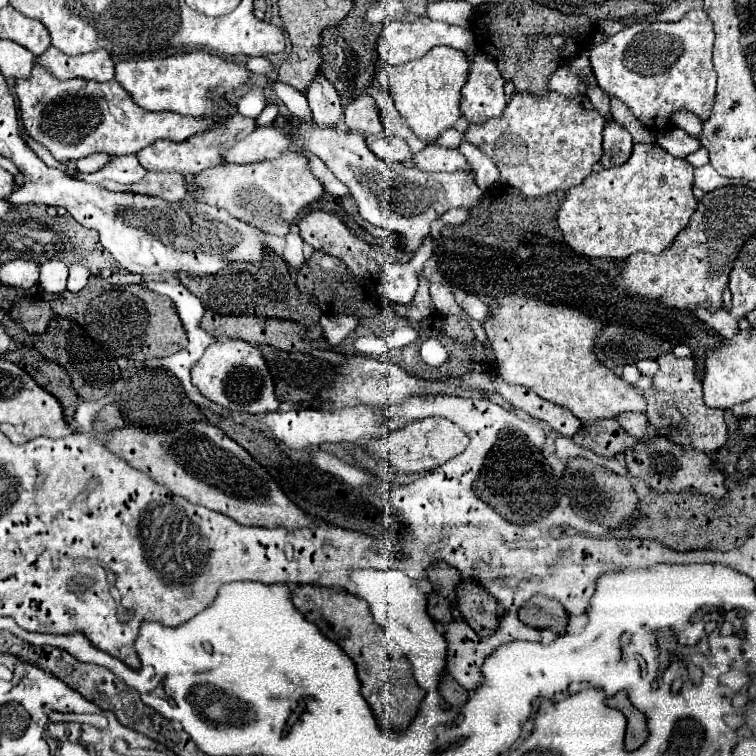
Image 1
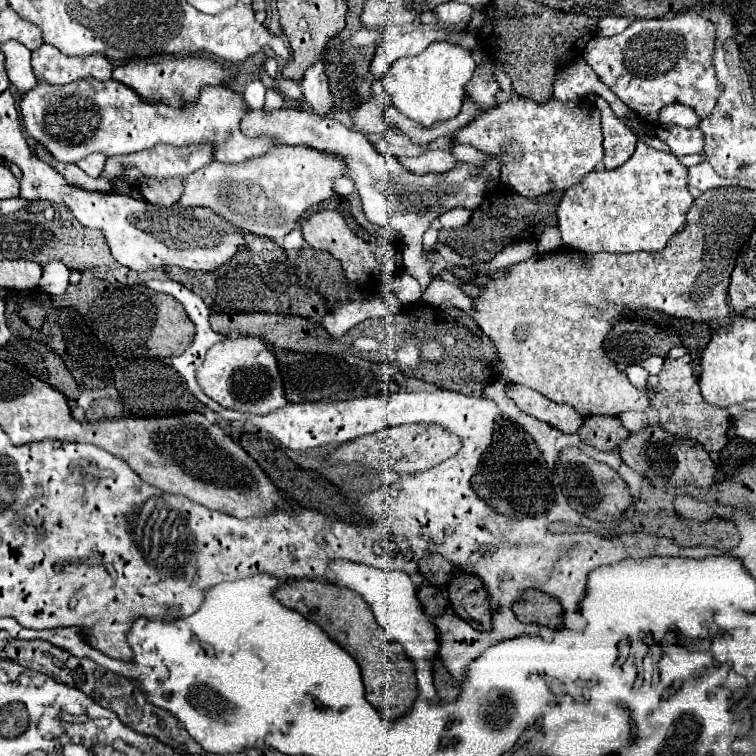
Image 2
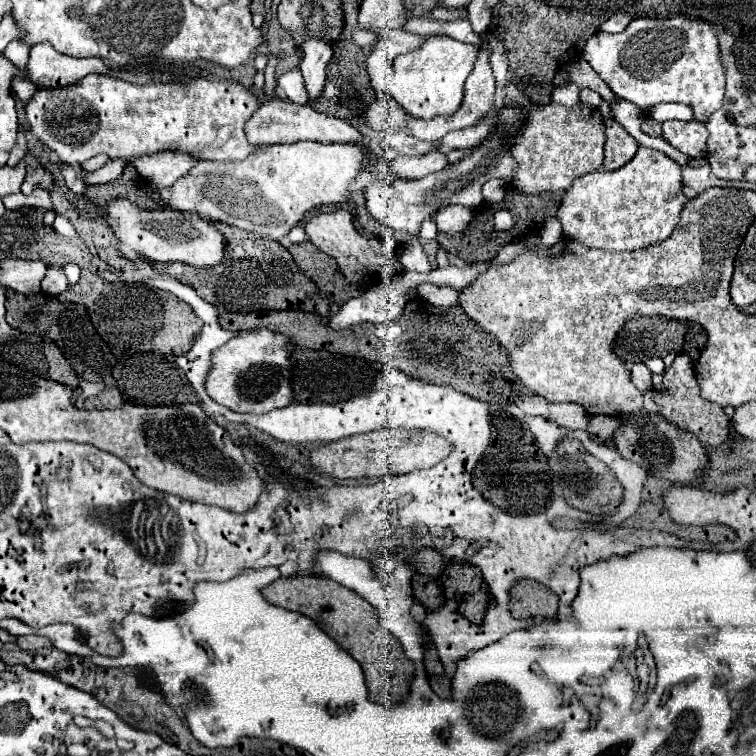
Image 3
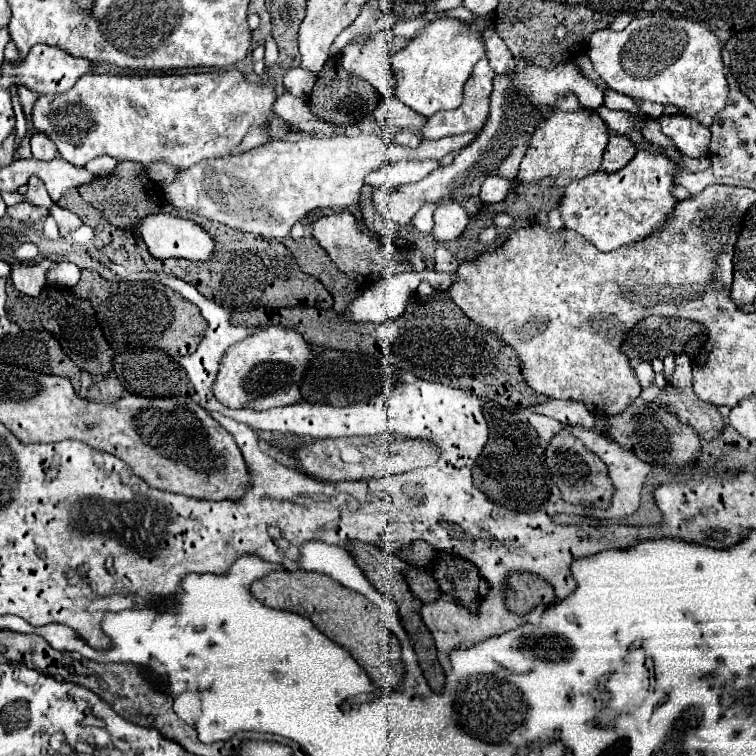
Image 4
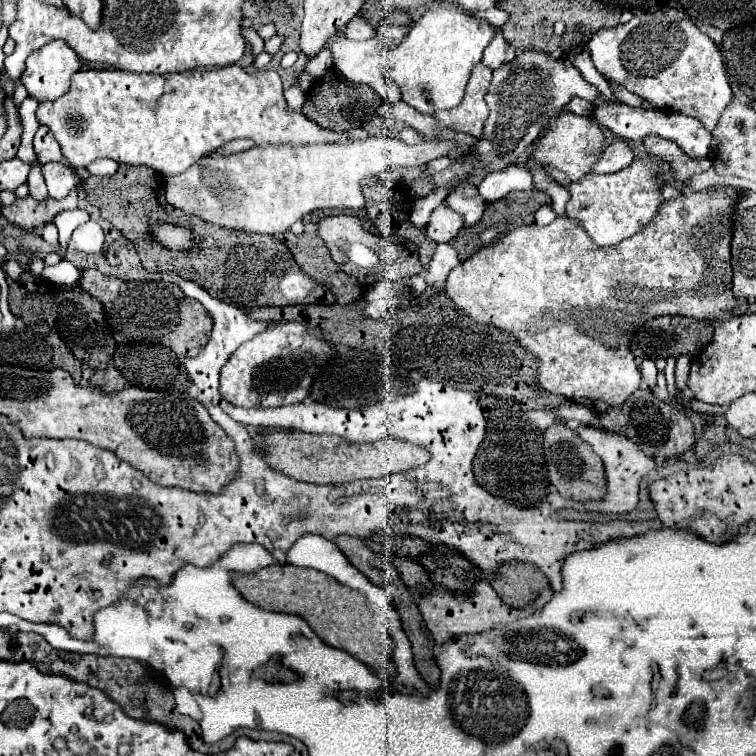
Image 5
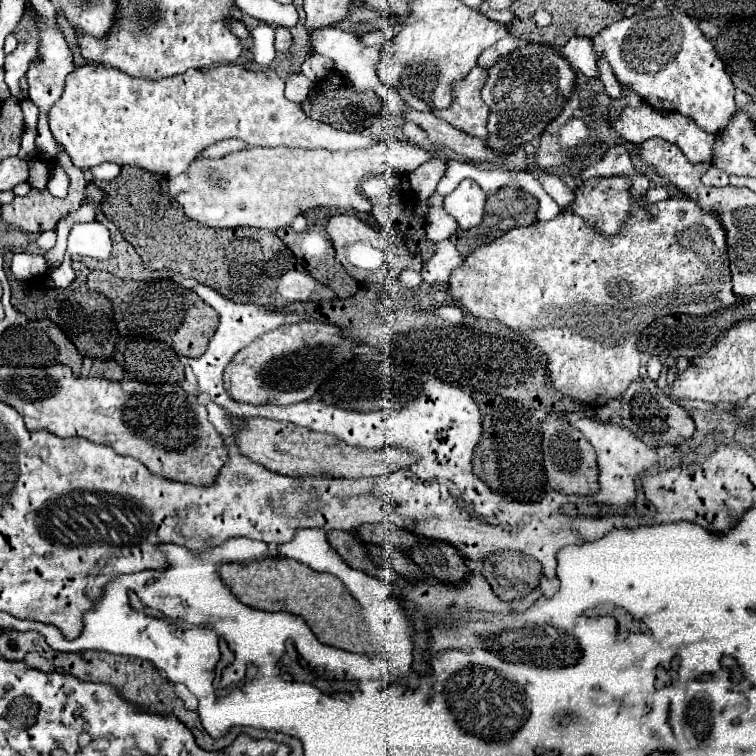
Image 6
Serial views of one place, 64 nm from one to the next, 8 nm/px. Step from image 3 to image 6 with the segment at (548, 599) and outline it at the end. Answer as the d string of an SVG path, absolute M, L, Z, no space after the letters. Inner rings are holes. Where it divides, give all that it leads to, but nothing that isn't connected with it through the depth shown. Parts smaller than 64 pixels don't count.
M498 552L484 560L482 576L500 600L510 602L524 598L540 584L542 566L520 552Z

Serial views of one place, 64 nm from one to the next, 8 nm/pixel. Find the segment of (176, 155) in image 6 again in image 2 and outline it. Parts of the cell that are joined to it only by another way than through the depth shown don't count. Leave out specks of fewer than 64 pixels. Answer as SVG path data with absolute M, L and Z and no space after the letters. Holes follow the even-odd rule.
M84 78L62 86L38 80L32 90L22 94L20 112L28 136L48 148L60 162L78 162L94 152L120 156L162 142L184 146L206 140L214 144L214 158L218 162L244 162L280 146L280 142L274 142L268 135L260 138L240 136L238 124L246 114L246 104L242 94L228 86L204 86L196 104L178 110L166 104L144 104L136 92L116 80L100 82Z

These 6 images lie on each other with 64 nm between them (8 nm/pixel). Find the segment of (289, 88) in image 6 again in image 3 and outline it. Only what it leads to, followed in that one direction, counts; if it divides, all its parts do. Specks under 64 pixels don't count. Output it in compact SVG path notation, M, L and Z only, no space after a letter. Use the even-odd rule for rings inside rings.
M266 100L258 110L258 116L252 116L248 124L244 124L244 132L250 144L294 144L298 140L314 140L314 142L348 142L350 132L358 132L350 124L340 118L332 118L312 110L310 106L298 106L290 100Z

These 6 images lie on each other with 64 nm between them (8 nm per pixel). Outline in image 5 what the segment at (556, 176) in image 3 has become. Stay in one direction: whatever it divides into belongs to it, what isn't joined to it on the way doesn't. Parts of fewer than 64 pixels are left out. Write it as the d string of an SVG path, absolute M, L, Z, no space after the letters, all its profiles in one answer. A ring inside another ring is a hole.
M566 112L562 116L558 116L550 128L540 134L538 138L538 146L534 148L532 152L532 158L546 170L546 168L552 168L552 170L560 170L568 176L568 180L576 182L580 180L584 174L588 174L596 160L600 158L602 154L602 148L604 148L604 130L600 128L600 124L594 120L594 118L588 118L588 116L578 116L578 114L572 114L572 112Z

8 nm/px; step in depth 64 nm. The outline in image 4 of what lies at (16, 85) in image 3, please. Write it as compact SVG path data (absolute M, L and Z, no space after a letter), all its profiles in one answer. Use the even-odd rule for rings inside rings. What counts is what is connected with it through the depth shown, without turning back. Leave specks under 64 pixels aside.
M23 85L17 86L17 94L19 95L18 98L20 98L20 104L24 108L24 114L26 114L26 122L28 122L28 126L32 126L32 114L30 114L30 110L32 110L32 104L34 104L37 94Z

